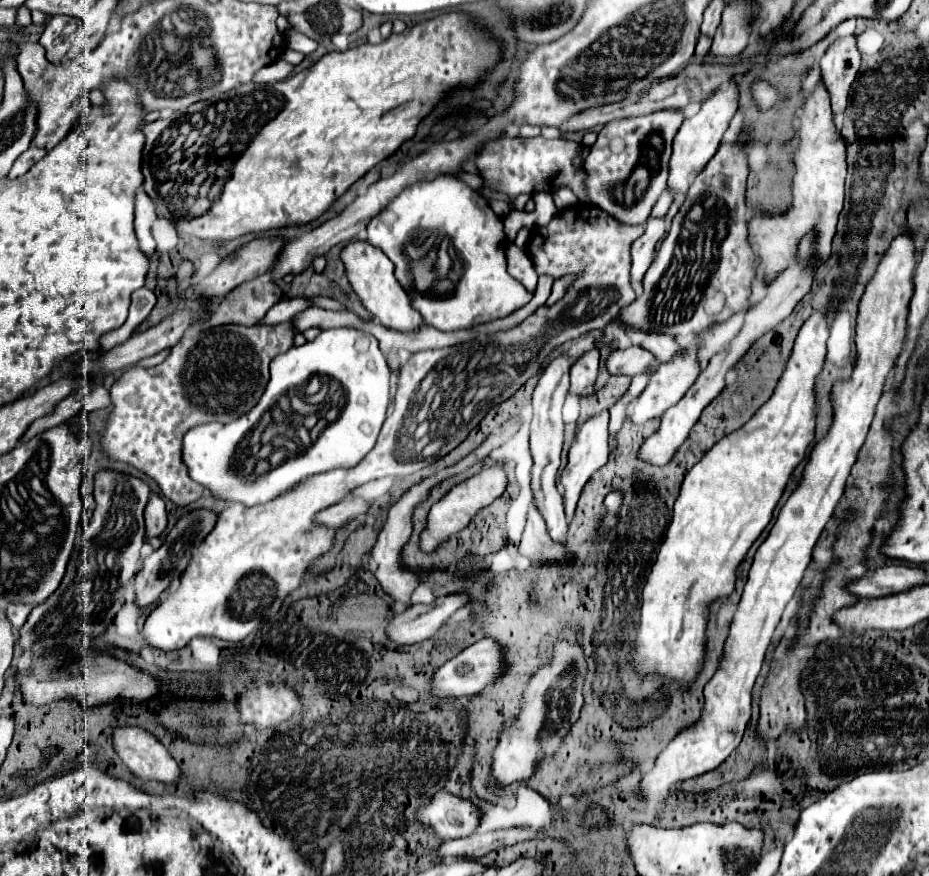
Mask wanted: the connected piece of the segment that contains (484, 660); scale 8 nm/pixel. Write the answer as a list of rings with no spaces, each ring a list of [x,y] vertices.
[[[492,637],[480,639],[474,645],[470,645],[468,649],[464,649],[460,655],[456,655],[454,659],[450,659],[448,663],[444,663],[436,675],[434,675],[434,695],[440,697],[458,697],[458,699],[466,699],[472,697],[480,691],[484,691],[486,687],[492,687],[496,683],[500,683],[508,671],[508,661],[506,661],[506,647]]]

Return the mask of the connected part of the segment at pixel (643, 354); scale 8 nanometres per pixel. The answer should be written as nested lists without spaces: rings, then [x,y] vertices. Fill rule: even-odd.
[[[628,347],[628,349],[614,349],[606,359],[606,369],[610,375],[638,375],[646,373],[648,367],[656,369],[656,359],[642,347]]]

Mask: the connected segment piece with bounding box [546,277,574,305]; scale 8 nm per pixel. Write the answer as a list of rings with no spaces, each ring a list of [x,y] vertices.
[[[562,277],[562,279],[554,281],[554,285],[552,285],[552,295],[550,295],[550,299],[546,301],[546,305],[552,305],[552,303],[560,301],[560,299],[564,297],[564,293],[566,293],[566,289],[568,289],[568,285],[570,285],[572,281],[574,281],[572,277]]]

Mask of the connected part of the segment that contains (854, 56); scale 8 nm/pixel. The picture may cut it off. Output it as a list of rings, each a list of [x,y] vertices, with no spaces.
[[[856,35],[838,37],[826,49],[822,61],[822,81],[832,97],[832,111],[844,111],[848,101],[850,83],[860,69],[860,51],[856,47]]]

